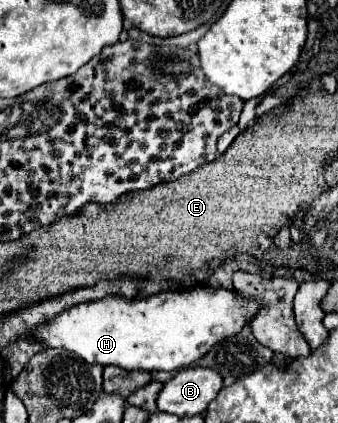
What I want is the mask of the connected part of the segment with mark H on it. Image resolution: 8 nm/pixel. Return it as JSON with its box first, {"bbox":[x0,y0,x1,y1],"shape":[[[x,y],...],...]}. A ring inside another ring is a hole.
{"bbox":[33,287,259,371],"shape":[[[195,287],[191,291],[163,291],[143,299],[123,299],[105,297],[91,303],[81,303],[57,315],[53,321],[37,327],[33,331],[35,339],[47,347],[63,347],[75,351],[91,365],[117,365],[127,371],[177,371],[199,361],[215,343],[241,331],[259,311],[259,305],[243,301],[237,291]]]}

